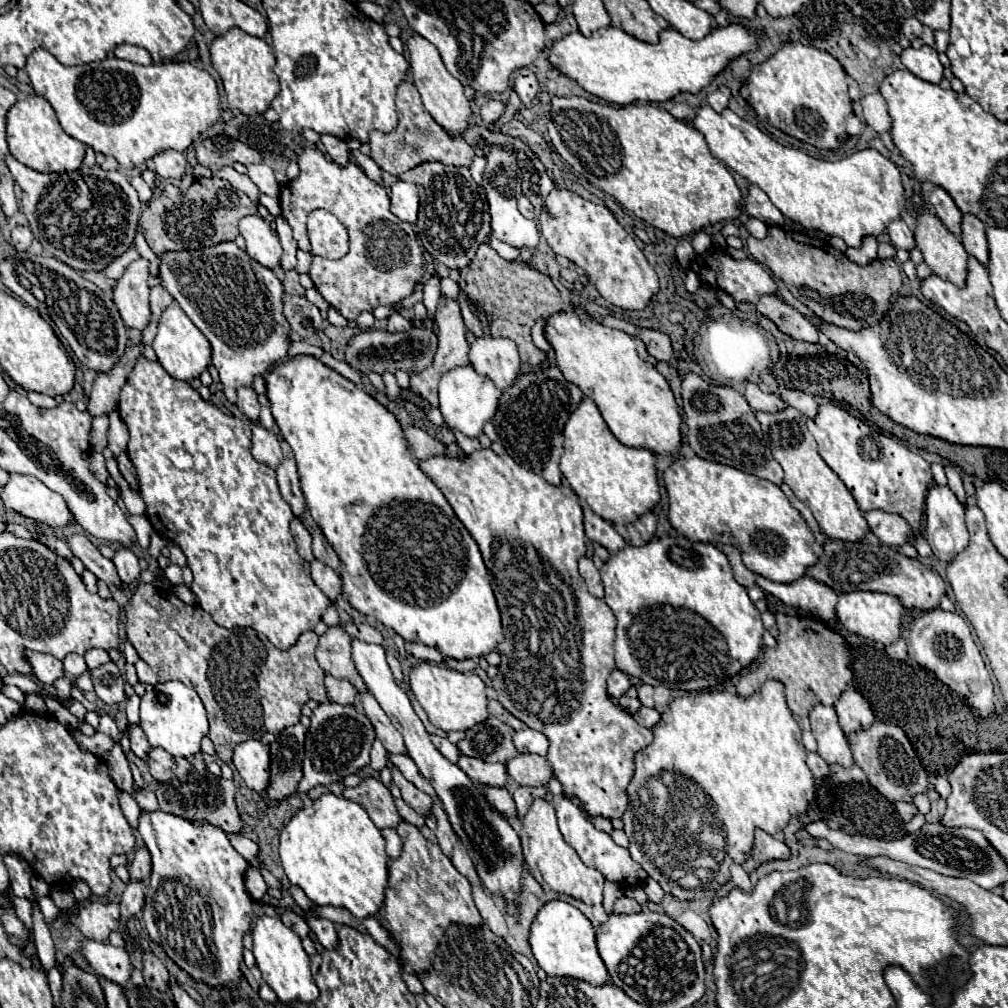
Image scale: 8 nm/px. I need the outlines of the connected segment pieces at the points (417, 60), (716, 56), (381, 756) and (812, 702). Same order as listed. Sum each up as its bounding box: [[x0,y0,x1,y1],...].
[[405,33,471,133],[549,25,755,103],[371,739,387,771],[737,613,853,717]]

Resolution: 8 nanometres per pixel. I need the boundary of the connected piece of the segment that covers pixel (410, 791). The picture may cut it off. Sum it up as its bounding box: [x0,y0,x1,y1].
[391,765,433,815]

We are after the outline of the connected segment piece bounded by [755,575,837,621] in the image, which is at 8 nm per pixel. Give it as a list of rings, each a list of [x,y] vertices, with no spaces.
[[[757,575],[755,579],[765,593],[775,595],[785,605],[799,607],[811,617],[819,617],[823,621],[831,621],[837,617],[837,593],[833,589],[827,589],[827,585],[811,581],[811,577],[801,577],[795,583],[773,583],[761,575]]]

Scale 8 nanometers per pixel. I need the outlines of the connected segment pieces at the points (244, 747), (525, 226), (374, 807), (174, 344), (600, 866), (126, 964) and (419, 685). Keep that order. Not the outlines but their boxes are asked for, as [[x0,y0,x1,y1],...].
[[233,739,271,793],[483,145,539,247],[343,777,401,829],[153,305,211,381],[557,799,647,885],[81,939,131,987],[409,661,489,733]]

